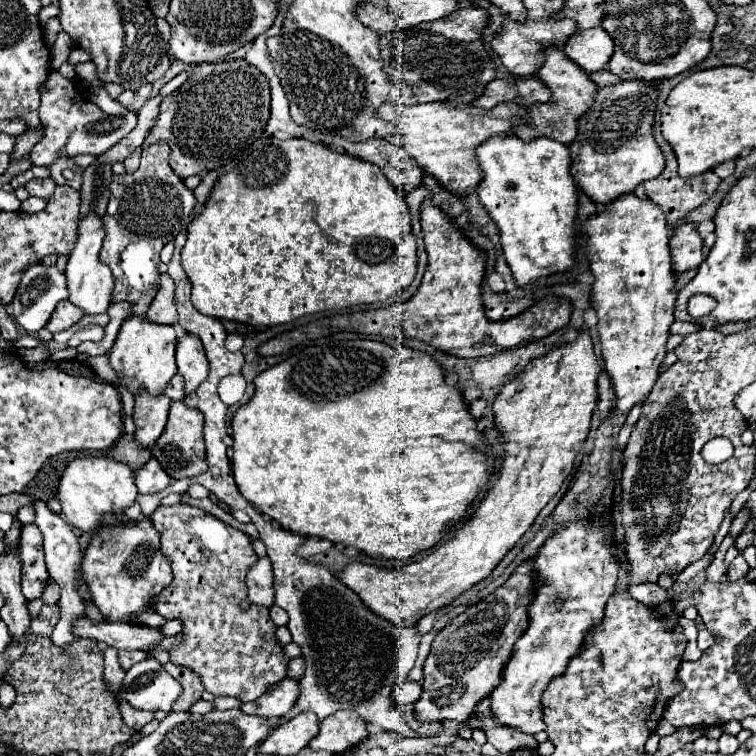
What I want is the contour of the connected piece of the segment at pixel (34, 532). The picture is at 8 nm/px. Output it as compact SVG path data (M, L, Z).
M36 525L22 527L20 557L22 557L22 593L28 601L38 599L48 581L48 573L42 553L42 531Z

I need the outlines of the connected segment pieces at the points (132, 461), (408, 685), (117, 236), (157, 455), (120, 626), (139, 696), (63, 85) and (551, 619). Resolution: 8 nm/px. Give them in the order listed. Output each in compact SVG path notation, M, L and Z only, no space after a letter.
M124 433L124 435L114 443L110 455L112 455L116 461L122 461L122 463L130 465L130 467L136 471L136 469L140 469L140 467L150 459L150 449L138 447L134 435Z
M402 681L394 687L394 703L404 705L404 703L416 703L422 693L422 683L420 681Z
M162 141L144 147L142 149L142 163L136 169L136 173L124 173L124 175L114 175L112 185L110 185L110 203L108 211L104 215L104 229L106 229L106 239L100 251L100 259L112 269L114 275L114 299L130 301L132 305L132 315L146 315L146 309L150 307L150 301L156 297L158 291L158 263L160 263L160 251L162 247L172 241L180 229L190 221L190 211L196 205L194 193L184 185L182 179L178 179L172 173L172 167L168 165L168 153L170 147Z
M182 401L172 403L166 429L152 447L154 459L162 465L162 469L172 479L196 477L196 475L202 475L208 469L206 453L204 453L204 441L202 441L202 421L204 421L204 417L202 417L202 413L198 413L198 409L186 407Z
M86 615L74 621L74 635L104 641L106 645L112 645L116 649L142 649L162 639L162 633L154 627L138 623L122 623L122 621L94 623Z
M146 659L126 671L120 699L142 711L170 711L180 693L182 685L156 659Z
M52 71L44 81L42 101L40 101L40 121L44 123L44 139L34 145L30 151L30 159L34 165L50 165L54 159L62 155L102 155L120 139L124 139L136 127L136 113L128 111L126 115L106 115L94 103L86 101L80 93L76 81L62 77L58 71Z
M568 521L562 527L556 527L554 533L546 539L546 543L538 549L538 553L534 557L534 571L538 575L538 581L536 581L538 589L534 593L534 601L528 607L530 625L528 625L526 633L516 641L514 653L502 673L502 681L490 695L494 719L500 721L502 725L514 727L514 729L530 733L530 735L546 729L546 723L542 719L544 713L542 713L540 697L542 697L546 685L554 677L558 677L558 673L566 671L570 657L574 657L578 647L582 647L582 641L584 641L586 633L590 631L590 627L598 625L598 621L602 621L606 601L614 593L614 585L618 581L620 563L618 563L616 553L612 553L614 525L608 521L598 523L596 527L590 525L594 521L586 521L586 523L588 525L584 525L582 521Z

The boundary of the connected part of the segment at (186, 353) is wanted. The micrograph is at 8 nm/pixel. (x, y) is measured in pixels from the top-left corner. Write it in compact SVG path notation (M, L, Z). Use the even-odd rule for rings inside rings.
M188 333L180 337L178 349L176 349L176 365L178 365L178 373L186 381L184 385L186 395L194 393L198 385L208 377L208 361L202 349L202 341L198 341L196 337L190 337Z

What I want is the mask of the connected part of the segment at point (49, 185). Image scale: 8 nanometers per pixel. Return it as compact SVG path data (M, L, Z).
M46 177L46 179L32 179L32 181L26 183L26 191L30 195L42 197L42 199L50 199L54 187L56 187L56 183L50 177Z

